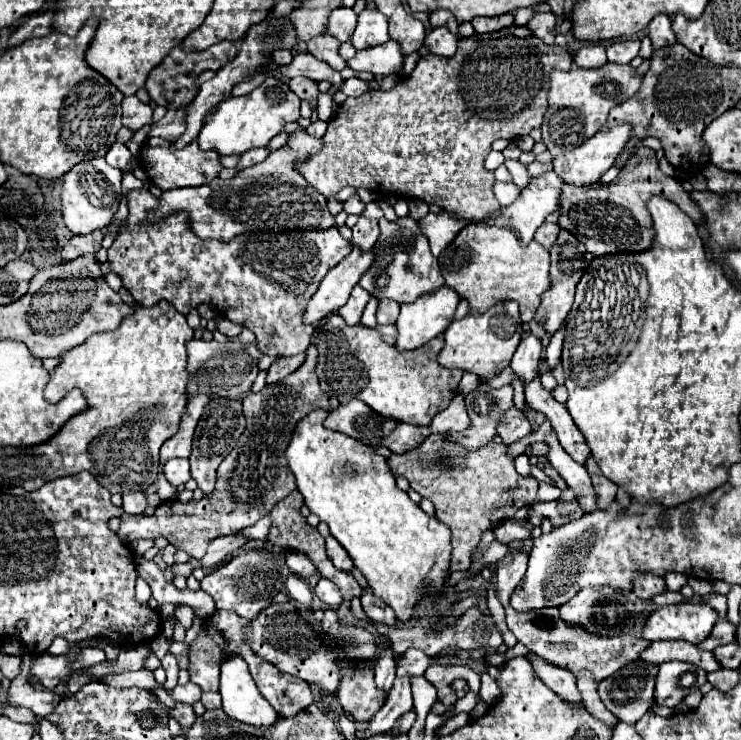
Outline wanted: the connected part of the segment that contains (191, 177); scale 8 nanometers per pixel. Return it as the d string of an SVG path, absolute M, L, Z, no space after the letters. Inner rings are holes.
M150 137L146 141L146 145L142 147L142 153L138 157L140 157L140 167L144 167L144 171L150 175L150 179L162 191L210 183L212 179L218 177L218 171L222 169L220 167L220 155L216 151L200 151L196 141L188 143L188 147L180 149L180 151L172 151L168 141L164 141L160 137Z

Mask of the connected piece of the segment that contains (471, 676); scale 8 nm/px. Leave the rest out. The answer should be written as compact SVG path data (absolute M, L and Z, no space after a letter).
M433 665L426 670L424 677L436 687L438 701L442 701L446 705L446 713L450 713L456 703L456 693L452 689L452 681L463 679L467 682L470 690L478 692L480 689L480 676L468 667Z

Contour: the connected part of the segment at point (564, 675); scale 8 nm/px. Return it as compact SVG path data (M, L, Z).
M530 655L528 659L534 667L534 671L538 673L538 677L566 703L570 705L582 705L582 695L576 687L576 677L560 667L554 667L546 661L542 661L538 655Z

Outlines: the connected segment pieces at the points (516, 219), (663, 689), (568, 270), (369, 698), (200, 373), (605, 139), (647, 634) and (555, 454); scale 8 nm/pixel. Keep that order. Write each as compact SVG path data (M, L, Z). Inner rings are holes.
M552 171L550 173L544 173L540 177L534 177L530 181L530 185L526 189L522 189L520 197L512 205L502 207L496 215L490 215L484 223L486 225L496 225L496 227L512 229L516 233L516 237L520 239L520 245L528 245L534 239L534 231L544 223L544 219L550 213L554 213L558 209L560 193L562 193L562 181Z
M662 663L656 675L654 685L654 703L660 707L676 707L682 703L686 695L696 691L702 683L706 683L706 675L702 675L700 667L694 667L690 663ZM690 673L694 675L692 685L684 687L680 685L680 679Z
M562 231L558 235L556 245L550 249L550 257L552 257L552 263L550 263L550 289L546 293L542 293L542 301L540 301L540 307L534 315L534 321L540 323L552 335L562 327L566 315L570 313L572 303L574 303L576 285L578 285L582 273L586 271L586 267L590 265L590 261L594 257L586 251L586 247L582 247L582 243L578 243L578 239L574 239L574 235L568 235L568 231Z
M372 669L346 671L338 691L338 703L344 713L352 715L354 721L368 723L386 703L388 693L378 689L374 683Z
M192 339L188 341L188 397L194 397L198 393L208 393L208 397L238 397L242 393L248 393L256 375L258 375L258 359L262 353L258 353L256 343L242 345L236 339L228 343L216 343L216 341L204 341L204 339Z
M614 127L614 131L600 131L580 147L554 155L554 173L570 185L586 187L600 183L606 169L612 167L616 155L630 139L630 127Z
M666 605L652 613L642 629L642 637L648 641L688 641L702 643L714 623L716 611L710 605Z
M552 431L546 439L546 445L550 447L550 451L548 451L548 461L554 465L554 469L560 473L560 477L568 483L568 487L570 489L574 489L574 491L578 491L578 501L582 503L582 507L584 507L584 511L590 511L590 509L594 509L596 507L596 499L594 499L594 487L592 487L592 483L590 483L590 475L588 475L588 471L582 467L582 465L578 465L564 449L562 449L562 445L558 443L558 437L556 437L556 433Z

